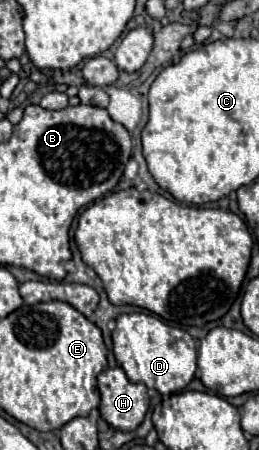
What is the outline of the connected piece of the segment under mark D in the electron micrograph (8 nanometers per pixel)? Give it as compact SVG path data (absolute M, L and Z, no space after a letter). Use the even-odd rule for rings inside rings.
M148 312L122 314L116 318L116 330L112 332L114 356L132 382L142 382L160 394L174 394L184 390L196 372L196 346L186 330L164 322Z

